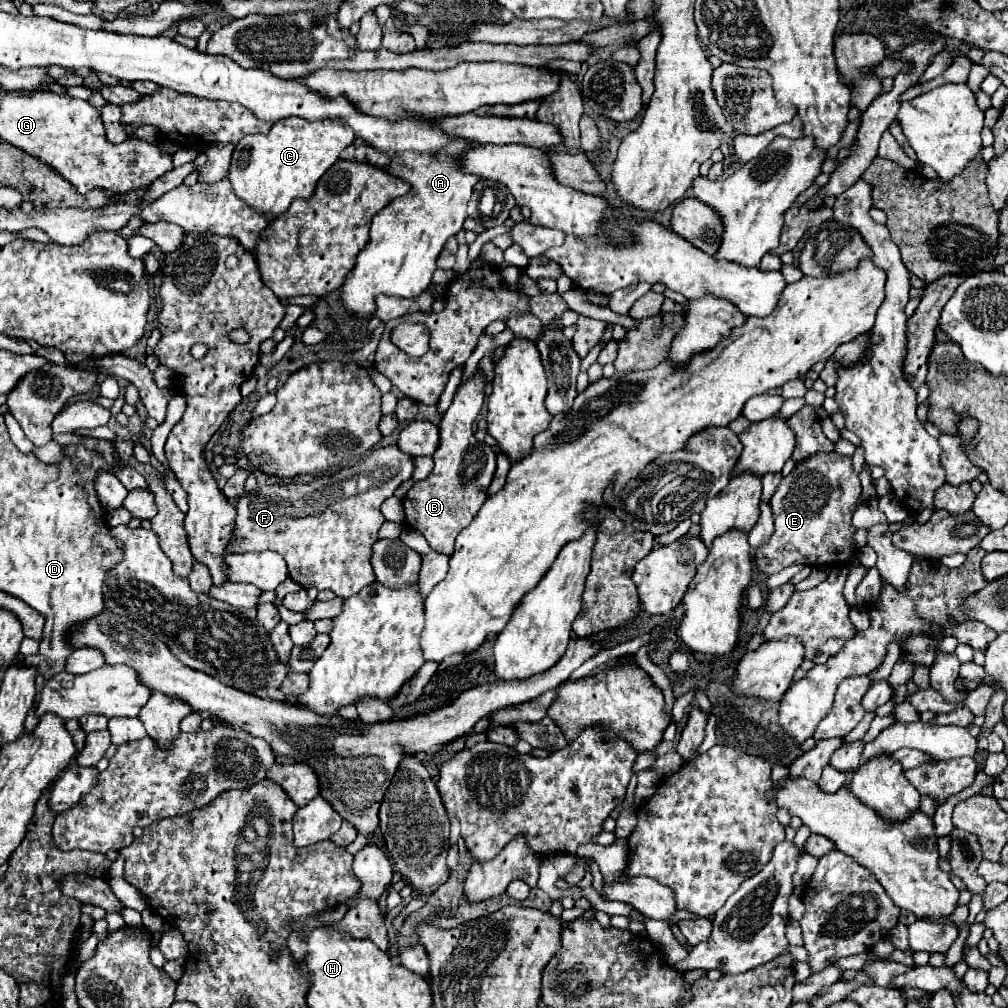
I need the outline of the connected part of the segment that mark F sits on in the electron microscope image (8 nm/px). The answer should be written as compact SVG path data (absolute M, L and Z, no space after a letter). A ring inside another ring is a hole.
M396 445L372 449L354 467L340 469L330 477L318 477L312 483L268 485L238 499L234 531L228 541L228 553L276 551L288 563L290 577L304 589L330 589L338 597L352 597L374 581L370 565L372 545L378 529L386 521L380 513L384 499L392 497L396 487L412 477L412 457ZM344 479L368 479L368 487L344 499L340 485ZM264 547L264 549L256 549Z

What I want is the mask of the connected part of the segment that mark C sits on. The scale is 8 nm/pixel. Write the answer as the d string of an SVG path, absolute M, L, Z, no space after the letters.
M288 117L276 121L266 135L248 135L236 145L228 179L242 201L266 217L278 217L290 207L292 199L312 197L318 179L354 139L356 135L342 121L310 123L300 117Z

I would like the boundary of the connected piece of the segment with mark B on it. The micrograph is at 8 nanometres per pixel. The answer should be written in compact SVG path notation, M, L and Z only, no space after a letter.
M476 371L472 381L458 387L448 413L440 421L440 447L434 453L434 469L426 479L416 481L402 501L406 523L420 531L434 551L444 555L454 553L456 535L474 519L486 501L486 491L496 471L496 451L484 441L478 441L474 433L474 419L484 403L484 387L486 383L480 371Z

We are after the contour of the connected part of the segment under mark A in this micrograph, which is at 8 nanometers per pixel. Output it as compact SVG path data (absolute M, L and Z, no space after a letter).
M450 141L440 153L396 153L390 157L388 173L410 183L410 191L384 207L370 227L370 241L360 251L356 267L342 285L342 303L352 307L356 327L374 315L374 297L378 293L394 297L418 297L430 285L436 271L436 259L446 241L462 229L466 203L480 177L466 173L458 159L466 141Z

